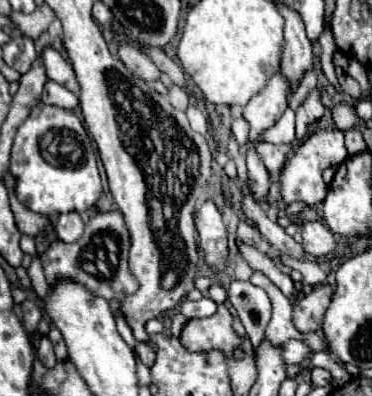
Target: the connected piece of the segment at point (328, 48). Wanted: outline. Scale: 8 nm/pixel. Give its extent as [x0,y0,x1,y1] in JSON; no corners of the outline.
[318,24,344,94]

